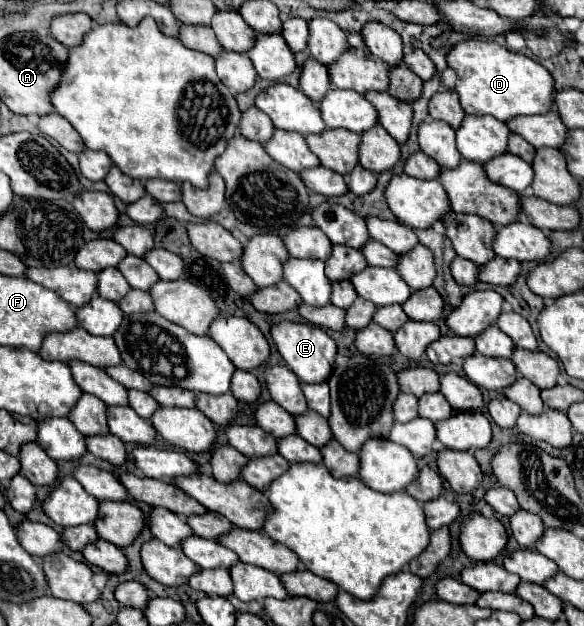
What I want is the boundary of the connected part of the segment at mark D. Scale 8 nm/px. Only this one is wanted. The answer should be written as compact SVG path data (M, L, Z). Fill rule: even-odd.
M470 39L452 45L446 61L458 75L454 91L468 115L492 115L498 121L508 121L516 115L546 113L552 107L554 81L550 73L522 53L510 51L494 41Z

